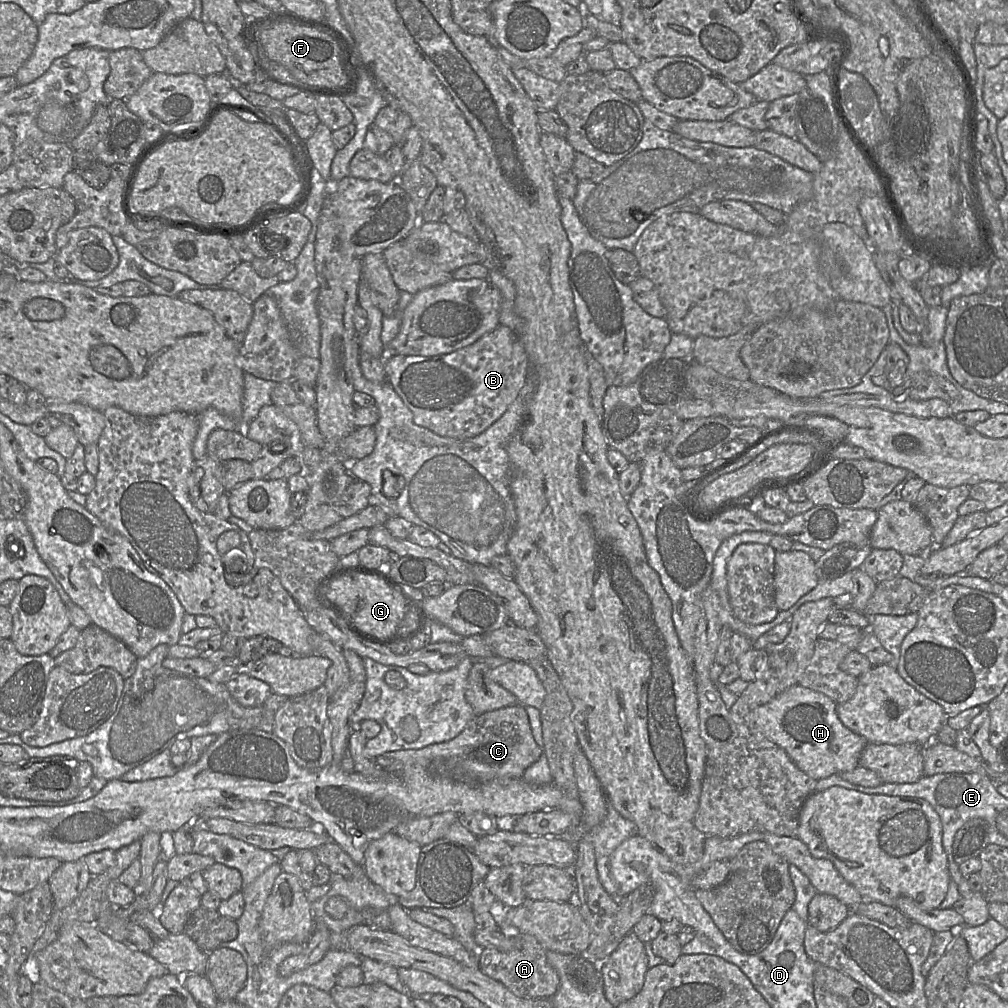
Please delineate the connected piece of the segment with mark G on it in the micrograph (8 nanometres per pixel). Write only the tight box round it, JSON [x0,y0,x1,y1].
[324,571,406,637]

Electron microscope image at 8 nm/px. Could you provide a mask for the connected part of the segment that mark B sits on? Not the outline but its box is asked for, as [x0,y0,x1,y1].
[384,324,528,439]

